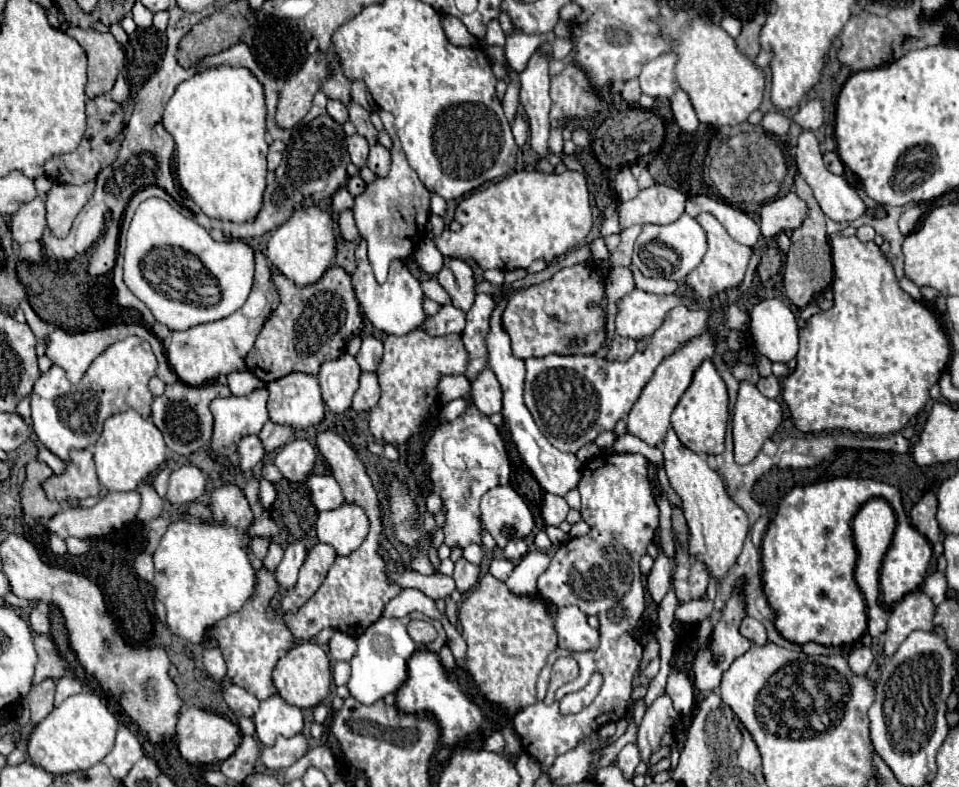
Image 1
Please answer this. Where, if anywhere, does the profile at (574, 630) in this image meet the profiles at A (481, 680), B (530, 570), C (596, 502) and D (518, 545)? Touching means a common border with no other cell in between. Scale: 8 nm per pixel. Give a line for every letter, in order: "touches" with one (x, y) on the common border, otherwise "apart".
A: touches (553, 625)
B: apart
C: touches (583, 651)
D: apart

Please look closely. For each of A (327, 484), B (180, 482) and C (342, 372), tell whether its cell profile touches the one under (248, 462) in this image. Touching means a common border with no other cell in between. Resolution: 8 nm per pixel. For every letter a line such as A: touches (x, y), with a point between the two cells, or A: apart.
A: apart
B: apart
C: apart

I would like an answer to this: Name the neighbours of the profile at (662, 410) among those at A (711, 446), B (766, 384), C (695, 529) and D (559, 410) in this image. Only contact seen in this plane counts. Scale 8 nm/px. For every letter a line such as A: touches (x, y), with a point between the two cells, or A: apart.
A: touches (685, 390)
B: apart
C: touches (664, 436)
D: touches (659, 363)

